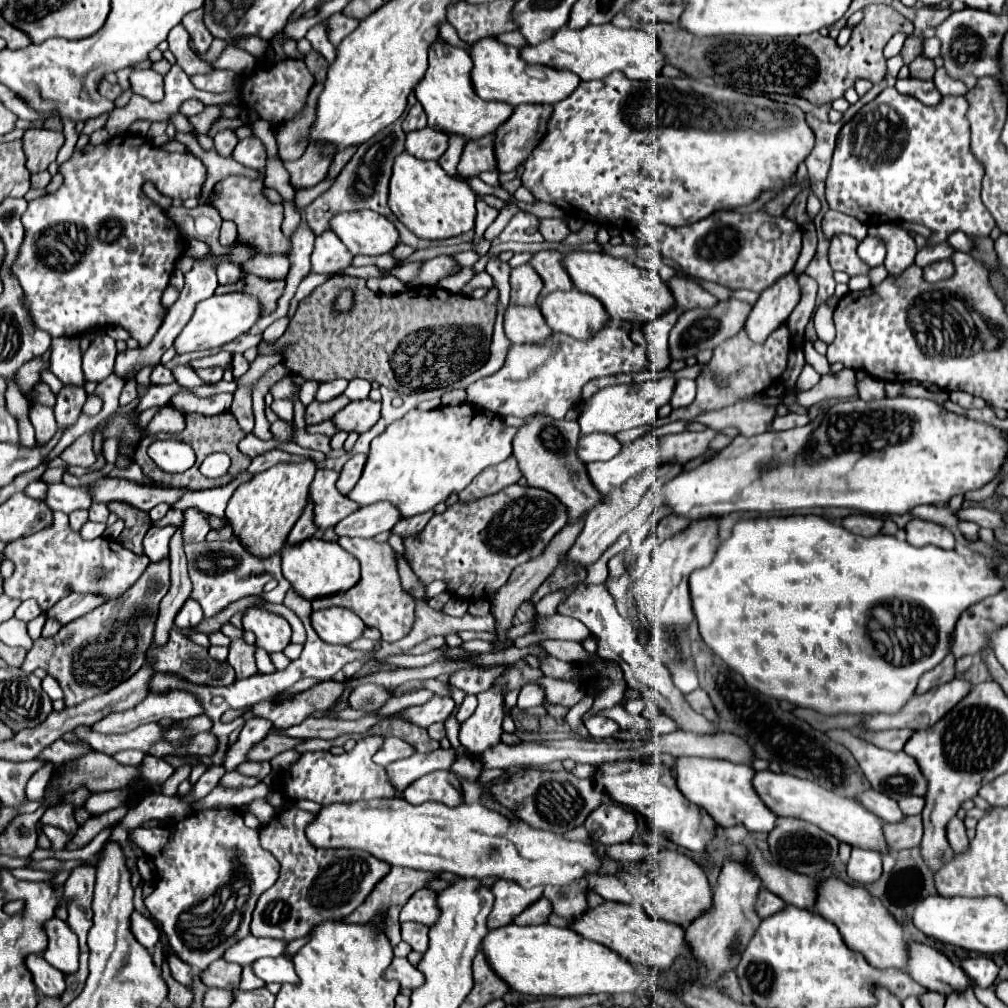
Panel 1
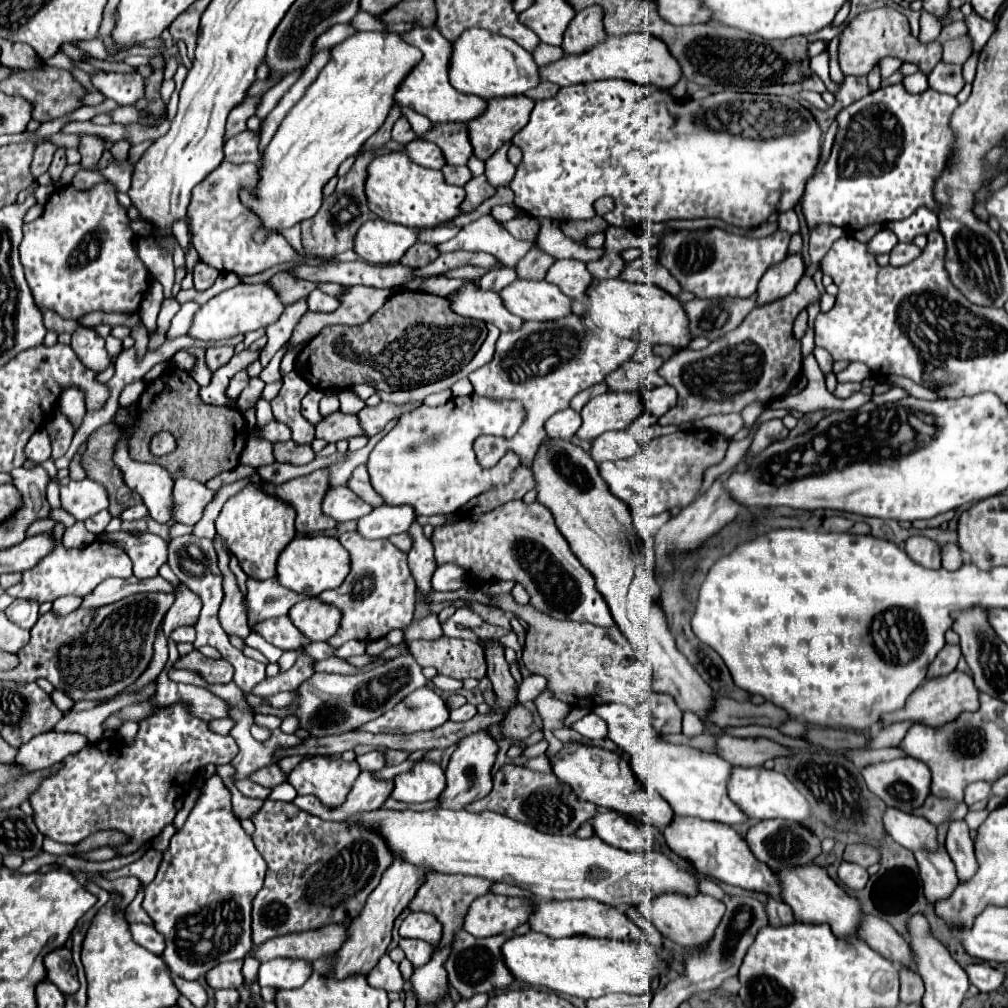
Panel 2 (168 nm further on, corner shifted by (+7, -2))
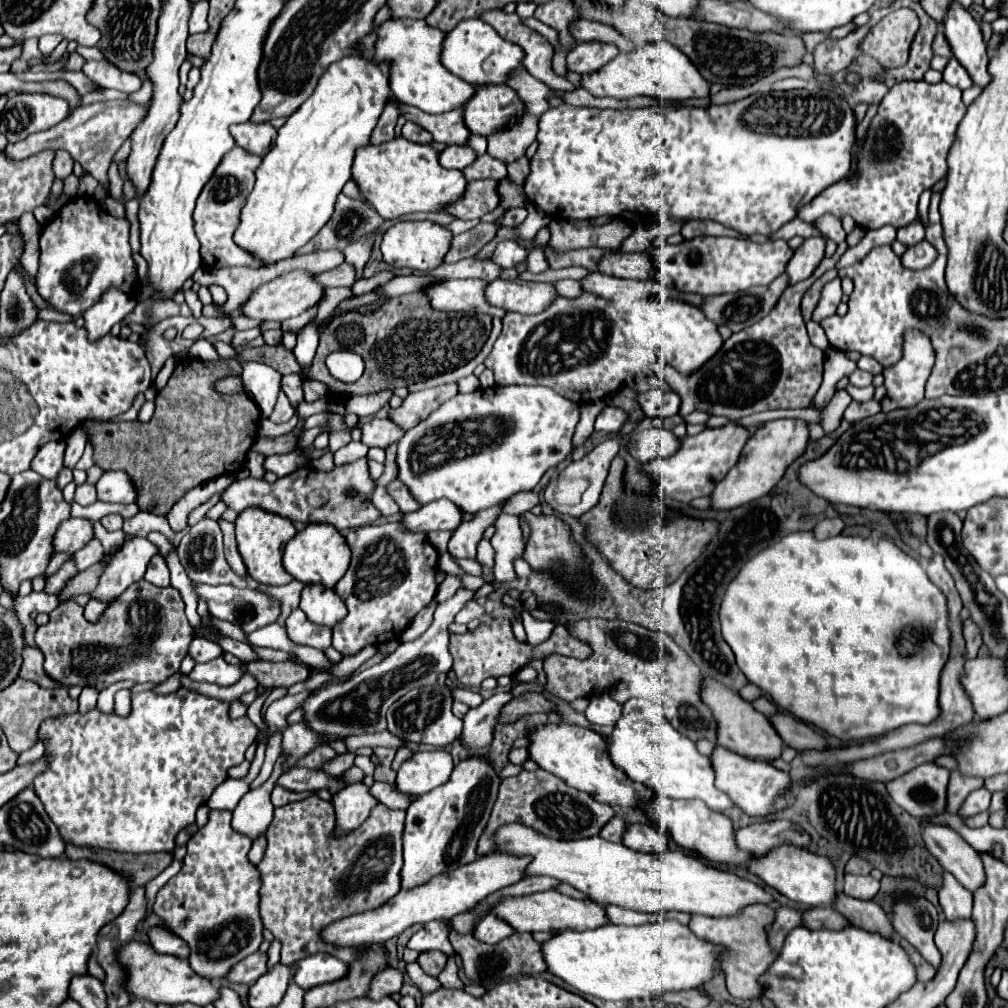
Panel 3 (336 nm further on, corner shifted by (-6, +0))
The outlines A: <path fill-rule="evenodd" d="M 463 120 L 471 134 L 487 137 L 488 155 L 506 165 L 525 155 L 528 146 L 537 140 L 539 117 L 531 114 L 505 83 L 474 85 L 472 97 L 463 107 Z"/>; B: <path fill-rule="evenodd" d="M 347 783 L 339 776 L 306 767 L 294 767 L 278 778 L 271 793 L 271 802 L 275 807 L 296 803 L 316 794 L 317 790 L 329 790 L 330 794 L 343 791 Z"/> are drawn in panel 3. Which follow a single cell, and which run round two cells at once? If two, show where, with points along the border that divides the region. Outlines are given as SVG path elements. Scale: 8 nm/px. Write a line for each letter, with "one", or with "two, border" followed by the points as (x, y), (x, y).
A: two, border (525, 107), (507, 125), (493, 131), (487, 137)
B: two, border (277, 784), (292, 791), (314, 791)

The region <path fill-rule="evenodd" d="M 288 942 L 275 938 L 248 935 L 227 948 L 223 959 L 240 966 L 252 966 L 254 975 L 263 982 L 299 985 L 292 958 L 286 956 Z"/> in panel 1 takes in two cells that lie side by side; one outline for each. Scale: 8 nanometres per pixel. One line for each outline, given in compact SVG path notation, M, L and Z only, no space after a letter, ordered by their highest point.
M248 935L234 946L227 948L223 959L226 962L236 963L243 967L249 966L255 960L261 960L261 958L284 956L286 954L286 944L288 942L285 940Z
M286 955L277 958L261 958L261 960L255 960L251 966L254 969L254 975L265 983L299 985L299 976L295 972L292 958Z

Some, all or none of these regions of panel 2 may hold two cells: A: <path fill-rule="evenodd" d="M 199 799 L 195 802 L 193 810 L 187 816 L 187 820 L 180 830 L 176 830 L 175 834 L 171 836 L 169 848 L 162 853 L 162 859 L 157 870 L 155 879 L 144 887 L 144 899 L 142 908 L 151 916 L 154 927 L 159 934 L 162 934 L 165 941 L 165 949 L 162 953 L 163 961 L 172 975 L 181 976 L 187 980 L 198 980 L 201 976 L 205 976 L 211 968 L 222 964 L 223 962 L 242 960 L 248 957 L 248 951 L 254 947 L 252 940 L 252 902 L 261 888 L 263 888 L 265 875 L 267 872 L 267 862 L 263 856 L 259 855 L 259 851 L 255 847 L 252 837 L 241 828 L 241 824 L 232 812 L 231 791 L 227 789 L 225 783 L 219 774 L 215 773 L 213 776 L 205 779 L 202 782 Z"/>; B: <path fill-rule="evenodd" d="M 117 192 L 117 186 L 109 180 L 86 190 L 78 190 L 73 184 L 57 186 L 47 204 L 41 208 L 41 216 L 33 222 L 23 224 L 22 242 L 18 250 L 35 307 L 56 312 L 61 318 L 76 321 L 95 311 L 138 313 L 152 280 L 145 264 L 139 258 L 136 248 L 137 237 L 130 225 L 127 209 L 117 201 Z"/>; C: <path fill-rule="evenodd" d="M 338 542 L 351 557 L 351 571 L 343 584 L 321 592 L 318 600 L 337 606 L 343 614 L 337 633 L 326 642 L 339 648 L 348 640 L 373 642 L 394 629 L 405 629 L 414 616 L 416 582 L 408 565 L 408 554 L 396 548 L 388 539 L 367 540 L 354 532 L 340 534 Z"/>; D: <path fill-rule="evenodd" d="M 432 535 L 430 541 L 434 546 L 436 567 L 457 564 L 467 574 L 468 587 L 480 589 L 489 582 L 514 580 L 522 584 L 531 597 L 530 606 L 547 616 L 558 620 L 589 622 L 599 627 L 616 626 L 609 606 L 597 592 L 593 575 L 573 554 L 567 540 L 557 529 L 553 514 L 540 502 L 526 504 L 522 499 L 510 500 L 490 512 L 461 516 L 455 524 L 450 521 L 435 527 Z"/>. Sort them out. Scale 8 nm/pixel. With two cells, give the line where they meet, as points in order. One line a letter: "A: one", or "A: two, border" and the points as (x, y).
A: one
B: one
C: one
D: one

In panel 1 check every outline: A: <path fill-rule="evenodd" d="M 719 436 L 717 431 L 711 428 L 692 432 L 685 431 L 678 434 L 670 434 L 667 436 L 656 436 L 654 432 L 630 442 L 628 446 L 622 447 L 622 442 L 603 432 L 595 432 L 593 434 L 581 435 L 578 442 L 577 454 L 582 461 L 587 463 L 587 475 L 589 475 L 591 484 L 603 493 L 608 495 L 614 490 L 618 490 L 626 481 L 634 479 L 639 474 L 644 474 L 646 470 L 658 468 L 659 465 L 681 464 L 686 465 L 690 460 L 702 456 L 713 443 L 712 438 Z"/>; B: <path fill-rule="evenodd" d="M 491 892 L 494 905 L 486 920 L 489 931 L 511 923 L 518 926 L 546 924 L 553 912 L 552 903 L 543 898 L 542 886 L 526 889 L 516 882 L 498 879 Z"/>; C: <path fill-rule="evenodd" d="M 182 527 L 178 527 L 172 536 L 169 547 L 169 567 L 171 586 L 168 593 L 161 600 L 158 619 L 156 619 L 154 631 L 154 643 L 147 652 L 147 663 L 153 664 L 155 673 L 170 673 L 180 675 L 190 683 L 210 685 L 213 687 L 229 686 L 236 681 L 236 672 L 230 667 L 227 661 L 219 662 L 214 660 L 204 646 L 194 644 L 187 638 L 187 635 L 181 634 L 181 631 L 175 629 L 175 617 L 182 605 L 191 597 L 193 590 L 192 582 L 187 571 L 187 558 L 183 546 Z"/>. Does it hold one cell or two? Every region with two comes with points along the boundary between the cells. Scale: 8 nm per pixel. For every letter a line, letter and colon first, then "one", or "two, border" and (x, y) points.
A: two, border (622, 447), (609, 459), (587, 463)
B: two, border (542, 898), (540, 897), (534, 901), (513, 922)
C: two, border (174, 629), (170, 631), (169, 637), (164, 644), (161, 646), (153, 645)

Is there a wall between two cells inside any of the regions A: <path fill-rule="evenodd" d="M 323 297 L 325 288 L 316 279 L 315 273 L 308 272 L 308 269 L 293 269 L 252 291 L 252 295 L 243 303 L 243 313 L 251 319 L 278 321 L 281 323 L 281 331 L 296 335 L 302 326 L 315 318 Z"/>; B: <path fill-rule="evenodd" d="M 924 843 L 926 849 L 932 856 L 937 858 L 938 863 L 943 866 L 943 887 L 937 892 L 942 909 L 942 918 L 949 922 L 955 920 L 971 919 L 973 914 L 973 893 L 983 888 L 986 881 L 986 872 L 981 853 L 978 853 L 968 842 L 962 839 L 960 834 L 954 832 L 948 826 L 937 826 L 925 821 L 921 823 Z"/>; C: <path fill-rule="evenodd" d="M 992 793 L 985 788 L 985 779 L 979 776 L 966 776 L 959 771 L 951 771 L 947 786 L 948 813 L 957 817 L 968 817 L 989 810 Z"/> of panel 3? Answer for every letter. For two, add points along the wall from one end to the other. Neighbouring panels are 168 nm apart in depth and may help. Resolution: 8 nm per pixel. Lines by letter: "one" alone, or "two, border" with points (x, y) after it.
A: two, border (318, 305), (315, 304), (298, 315), (280, 322)
B: two, border (945, 872), (951, 873), (969, 891), (973, 892)
C: two, border (984, 787), (974, 789), (961, 802), (957, 813)

